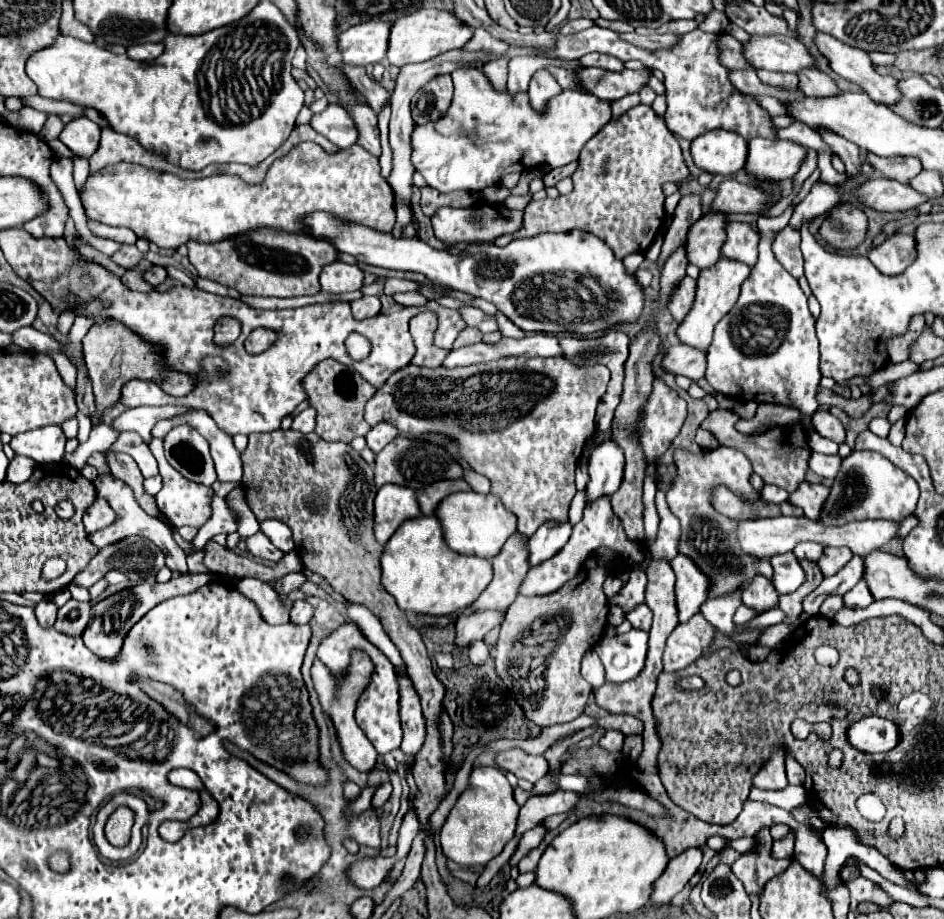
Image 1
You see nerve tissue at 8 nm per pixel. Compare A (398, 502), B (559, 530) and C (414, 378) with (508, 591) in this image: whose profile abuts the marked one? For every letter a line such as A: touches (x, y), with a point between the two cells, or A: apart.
A: apart
B: touches (528, 552)
C: touches (522, 533)

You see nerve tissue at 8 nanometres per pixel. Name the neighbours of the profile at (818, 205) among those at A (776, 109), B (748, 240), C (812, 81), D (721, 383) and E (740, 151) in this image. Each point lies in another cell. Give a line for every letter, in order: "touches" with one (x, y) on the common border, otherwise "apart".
A: apart
B: apart
C: apart
D: touches (791, 215)
E: apart

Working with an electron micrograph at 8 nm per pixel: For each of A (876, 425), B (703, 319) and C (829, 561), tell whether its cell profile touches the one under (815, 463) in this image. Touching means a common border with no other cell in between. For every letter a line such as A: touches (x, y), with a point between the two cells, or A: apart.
A: apart
B: apart
C: apart

